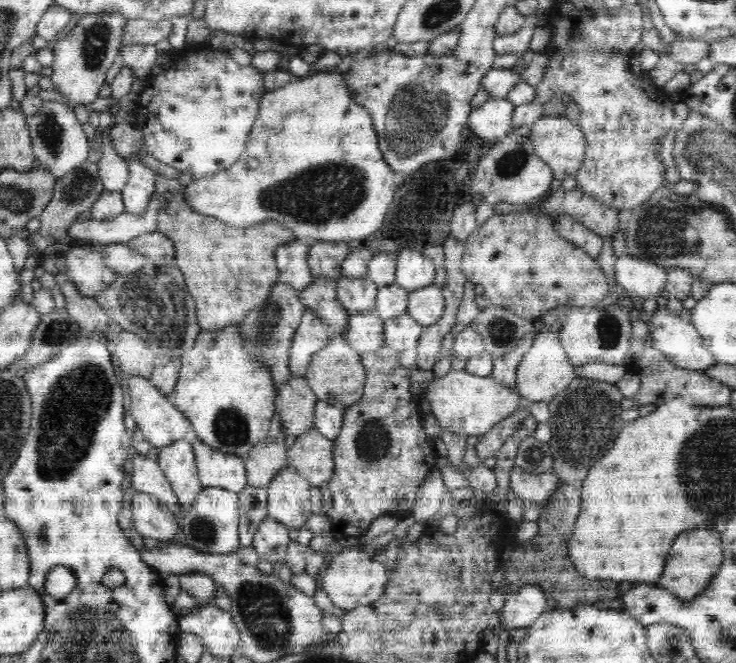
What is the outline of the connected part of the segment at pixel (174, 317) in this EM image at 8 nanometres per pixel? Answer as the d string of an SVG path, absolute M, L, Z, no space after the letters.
M178 268L140 269L128 275L118 275L112 285L94 300L123 330L141 336L156 354L181 359L195 346L201 332L196 320L196 304L186 290L184 275Z

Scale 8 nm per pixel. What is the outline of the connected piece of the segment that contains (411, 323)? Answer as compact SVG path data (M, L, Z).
M402 314L384 322L386 346L404 350L408 344L414 343L414 348L419 343L419 336L424 331L424 326L413 320L408 314Z

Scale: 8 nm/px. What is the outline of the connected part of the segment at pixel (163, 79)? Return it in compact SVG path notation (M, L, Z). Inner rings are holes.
M187 44L180 58L169 68L150 76L139 96L134 124L144 133L147 152L156 160L193 176L194 180L217 173L233 165L244 152L246 141L256 120L260 101L266 94L264 77L250 64L238 65L228 49L213 49L211 44Z

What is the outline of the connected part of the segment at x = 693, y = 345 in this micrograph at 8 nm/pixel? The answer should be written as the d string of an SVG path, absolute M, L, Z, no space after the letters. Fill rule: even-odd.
M667 305L656 310L650 320L647 335L652 335L652 348L664 354L674 365L702 371L717 364L693 324L670 315Z

